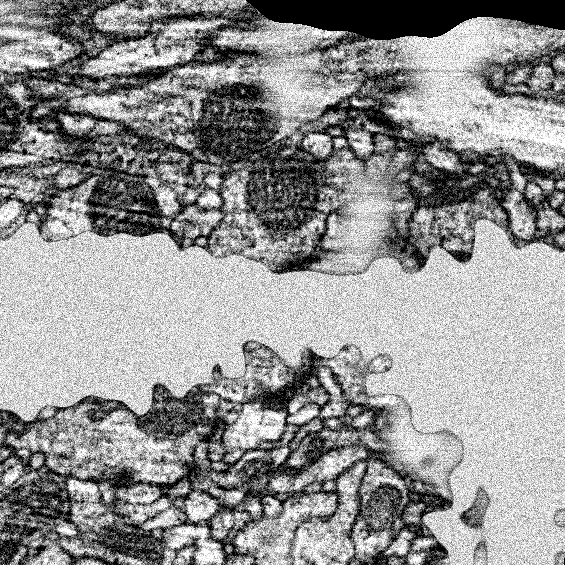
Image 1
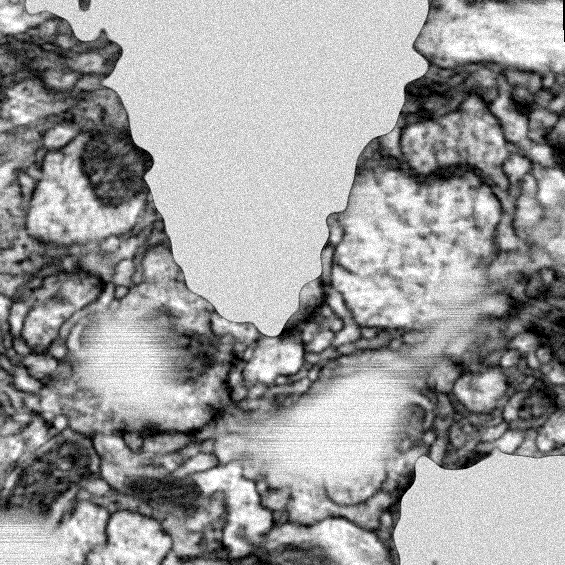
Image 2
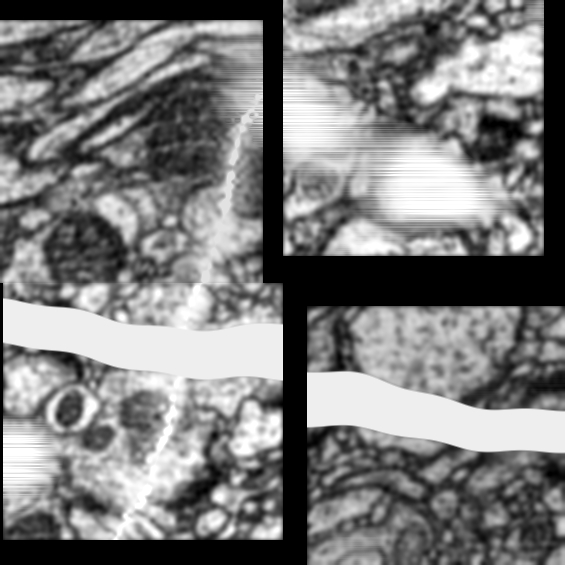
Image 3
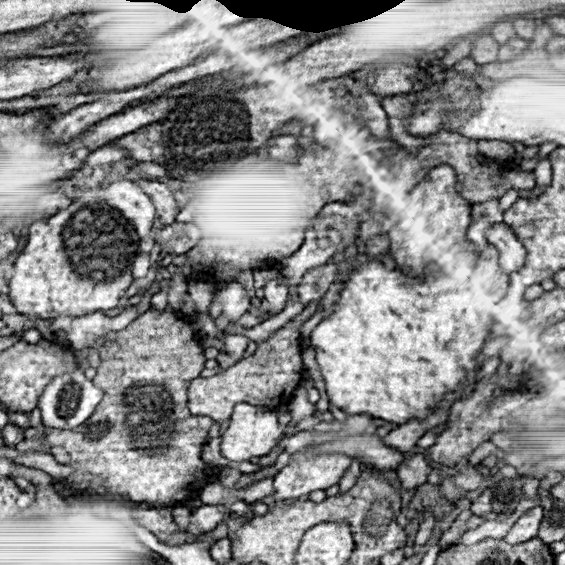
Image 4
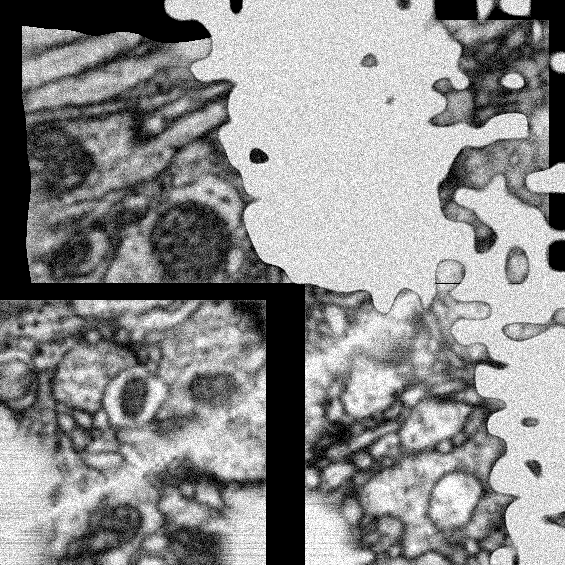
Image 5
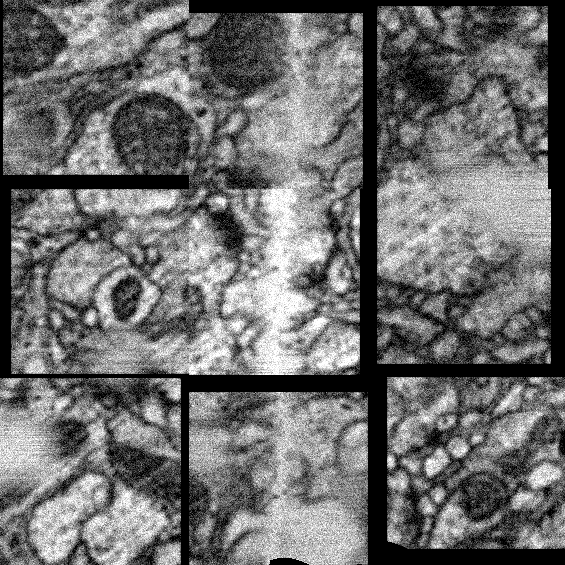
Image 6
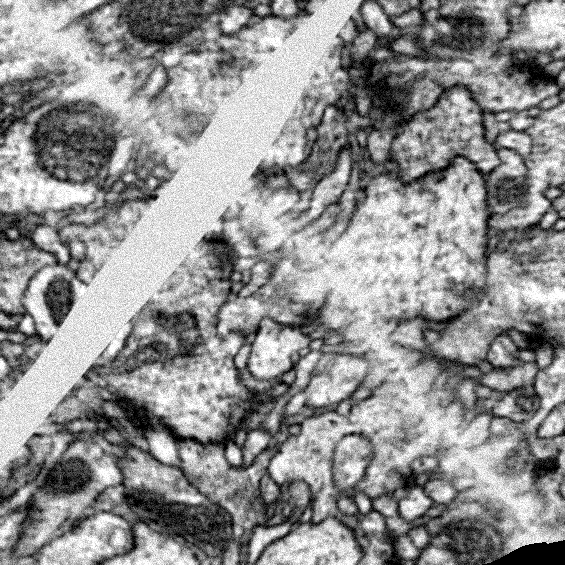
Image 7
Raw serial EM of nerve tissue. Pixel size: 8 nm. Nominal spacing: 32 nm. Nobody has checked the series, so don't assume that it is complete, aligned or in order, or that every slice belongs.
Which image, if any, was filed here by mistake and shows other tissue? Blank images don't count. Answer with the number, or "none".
none

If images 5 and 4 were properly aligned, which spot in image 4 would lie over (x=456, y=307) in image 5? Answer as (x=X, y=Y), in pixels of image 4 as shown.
(x=341, y=359)

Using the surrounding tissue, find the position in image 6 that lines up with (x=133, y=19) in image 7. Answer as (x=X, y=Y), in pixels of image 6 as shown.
(x=217, y=59)

